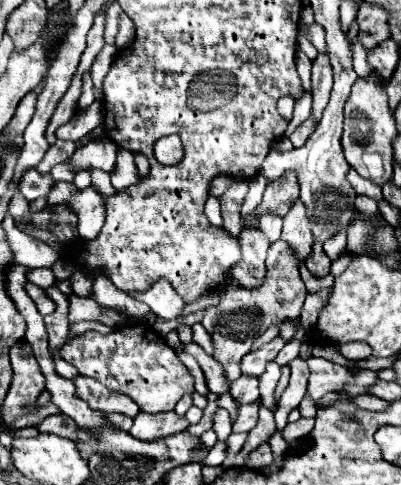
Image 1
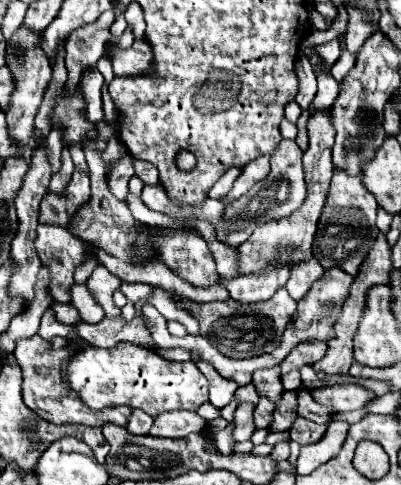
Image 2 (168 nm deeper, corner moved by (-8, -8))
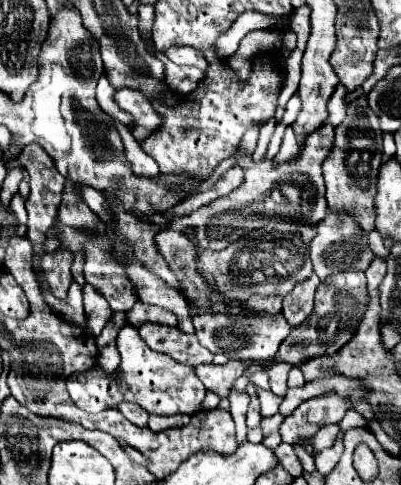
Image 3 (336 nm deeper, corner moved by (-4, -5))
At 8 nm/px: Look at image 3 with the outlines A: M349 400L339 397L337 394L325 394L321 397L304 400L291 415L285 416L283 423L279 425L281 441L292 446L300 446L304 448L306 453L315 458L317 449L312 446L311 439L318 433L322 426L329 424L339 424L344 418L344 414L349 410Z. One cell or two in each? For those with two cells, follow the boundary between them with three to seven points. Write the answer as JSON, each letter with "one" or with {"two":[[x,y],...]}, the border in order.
{"A":"one"}

